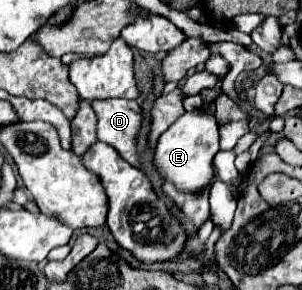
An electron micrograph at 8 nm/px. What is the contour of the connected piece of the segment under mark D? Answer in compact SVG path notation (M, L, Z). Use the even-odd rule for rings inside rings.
M108 99L94 101L94 113L98 115L98 141L114 147L134 167L142 165L136 151L136 139L142 127L142 109L136 101Z

